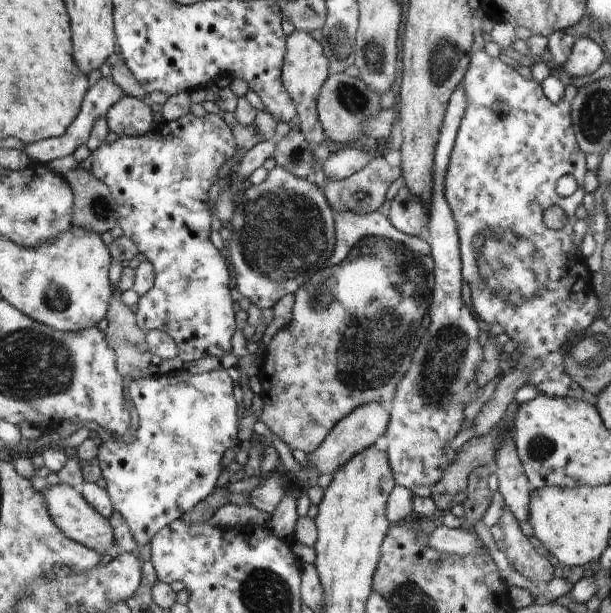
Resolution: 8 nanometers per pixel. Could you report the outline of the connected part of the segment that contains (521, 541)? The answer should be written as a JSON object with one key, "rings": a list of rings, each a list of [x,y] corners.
{"rings":[[[507,506],[499,524],[505,534],[503,541],[506,545],[504,554],[509,564],[519,574],[523,574],[525,578],[529,578],[534,584],[543,587],[555,577],[563,577],[575,584],[583,577],[585,566],[572,567],[562,562],[554,567],[546,557],[539,554],[535,547],[531,545],[529,539],[523,534],[517,519]]]}

